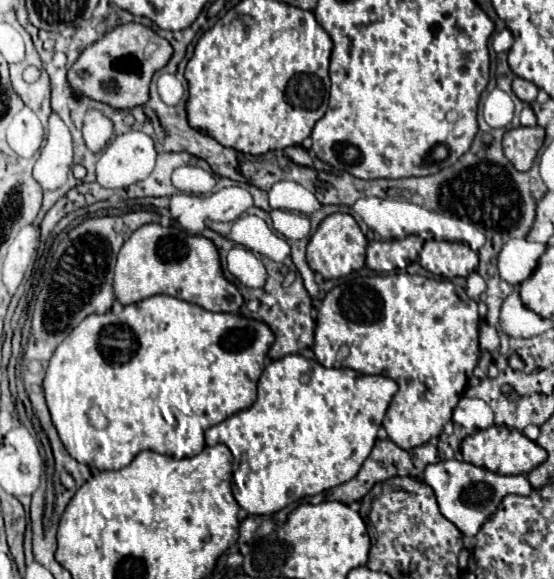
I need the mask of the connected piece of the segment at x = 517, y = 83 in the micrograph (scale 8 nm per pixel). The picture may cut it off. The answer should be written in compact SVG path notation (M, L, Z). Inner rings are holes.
M514 78L512 90L522 102L528 102L528 104L532 104L536 100L536 94L538 94L536 84L532 84L530 80L524 80L524 78Z

